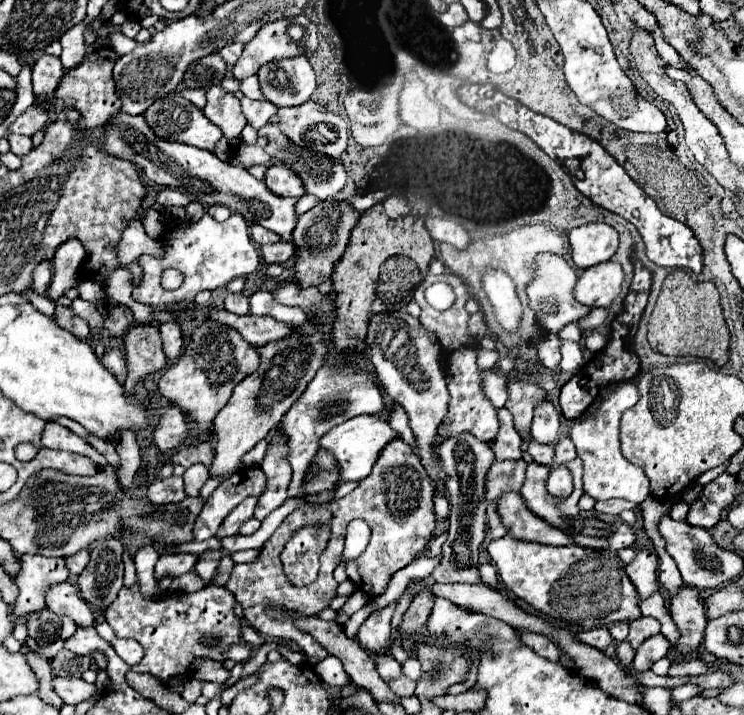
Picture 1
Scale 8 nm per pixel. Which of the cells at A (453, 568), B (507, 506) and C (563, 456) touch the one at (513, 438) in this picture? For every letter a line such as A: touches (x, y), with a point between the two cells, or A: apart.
A: touches (492, 451)
B: apart
C: apart

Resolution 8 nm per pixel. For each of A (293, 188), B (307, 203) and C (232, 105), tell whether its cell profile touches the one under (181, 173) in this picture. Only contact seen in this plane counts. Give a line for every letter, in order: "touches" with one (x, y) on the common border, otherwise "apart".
A: touches (277, 193)
B: touches (295, 207)
C: touches (220, 159)

